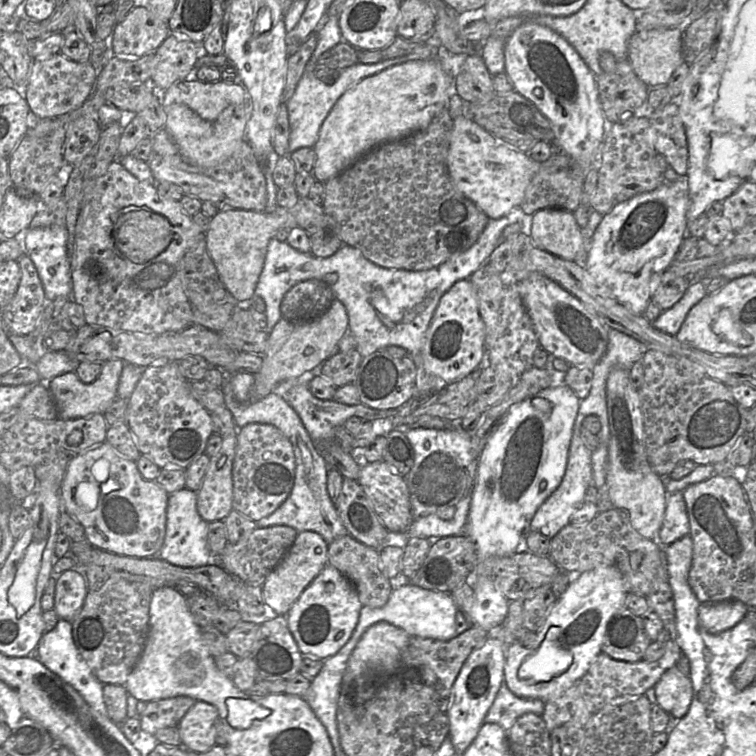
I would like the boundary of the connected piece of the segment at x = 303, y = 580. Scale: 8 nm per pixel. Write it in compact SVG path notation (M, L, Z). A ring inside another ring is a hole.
M314 531L297 534L294 543L262 585L264 601L273 613L287 617L290 608L305 588L327 565L328 545L323 537Z

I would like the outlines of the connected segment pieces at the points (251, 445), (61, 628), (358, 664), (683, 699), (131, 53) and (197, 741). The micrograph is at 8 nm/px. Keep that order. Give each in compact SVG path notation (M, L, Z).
M250 423L238 429L232 468L233 509L257 522L272 514L289 496L295 481L293 445L277 427Z
M59 618L56 626L51 631L43 634L36 650L38 652L37 658L43 665L75 688L93 709L107 715L107 708L103 698L104 684L95 677L81 657L73 641L70 621Z
M378 622L370 626L358 641L352 651L346 671L343 676L344 686L353 686L361 676L366 676L371 670L374 673L392 674L400 669L400 654L408 646L409 640L415 636L408 635L403 629L387 622Z
M677 666L663 673L654 690L657 703L672 720L679 720L688 712L693 698L692 683Z
M136 5L123 21L116 23L111 34L111 44L117 58L139 59L153 55L169 35L168 22L157 17L147 5Z
M196 701L178 723L182 746L187 751L209 751L216 745L218 722L219 715L214 705Z

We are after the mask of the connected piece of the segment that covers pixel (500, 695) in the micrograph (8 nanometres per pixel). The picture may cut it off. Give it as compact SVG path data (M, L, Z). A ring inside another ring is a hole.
M503 683L483 719L483 723L496 723L505 731L509 730L516 720L526 713L542 716L545 703L539 699L525 699L513 694Z

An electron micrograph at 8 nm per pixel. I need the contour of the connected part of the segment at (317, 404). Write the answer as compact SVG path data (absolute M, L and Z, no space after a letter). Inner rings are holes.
M300 381L293 386L286 394L286 401L293 407L302 420L307 432L312 438L315 446L324 455L324 447L326 444L334 441L334 431L336 427L344 425L346 420L352 416L357 416L364 420L373 422L379 418L392 417L397 415L399 411L382 410L369 407L363 403L357 405L342 404L332 400L322 400L315 397L309 390L306 381Z

